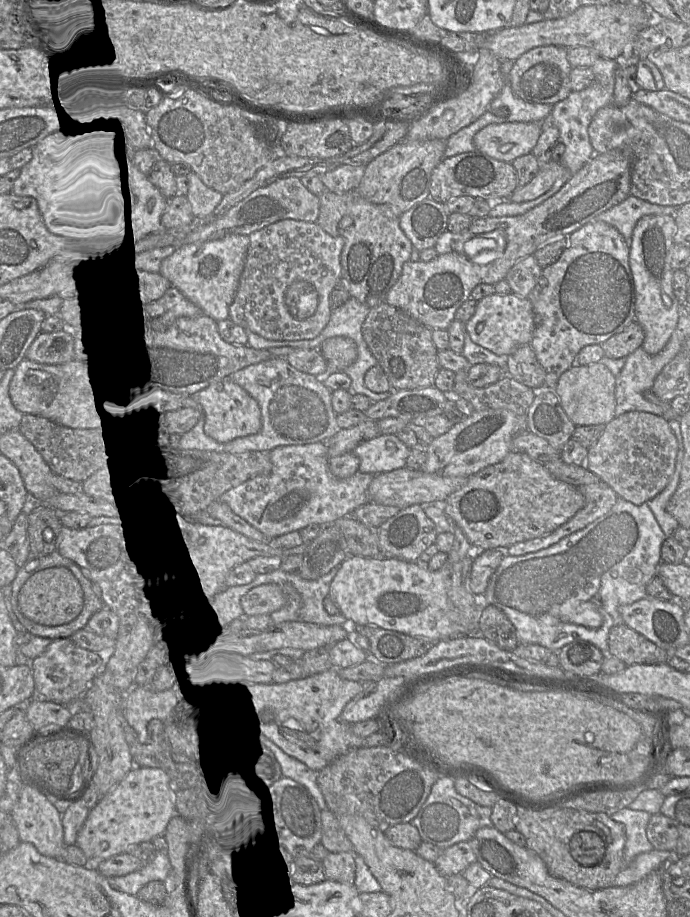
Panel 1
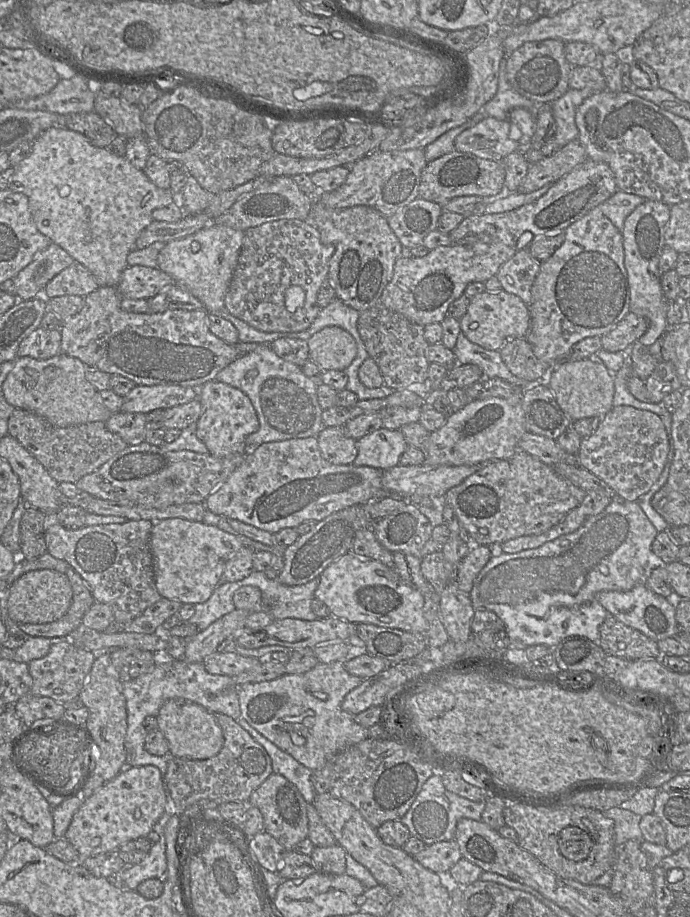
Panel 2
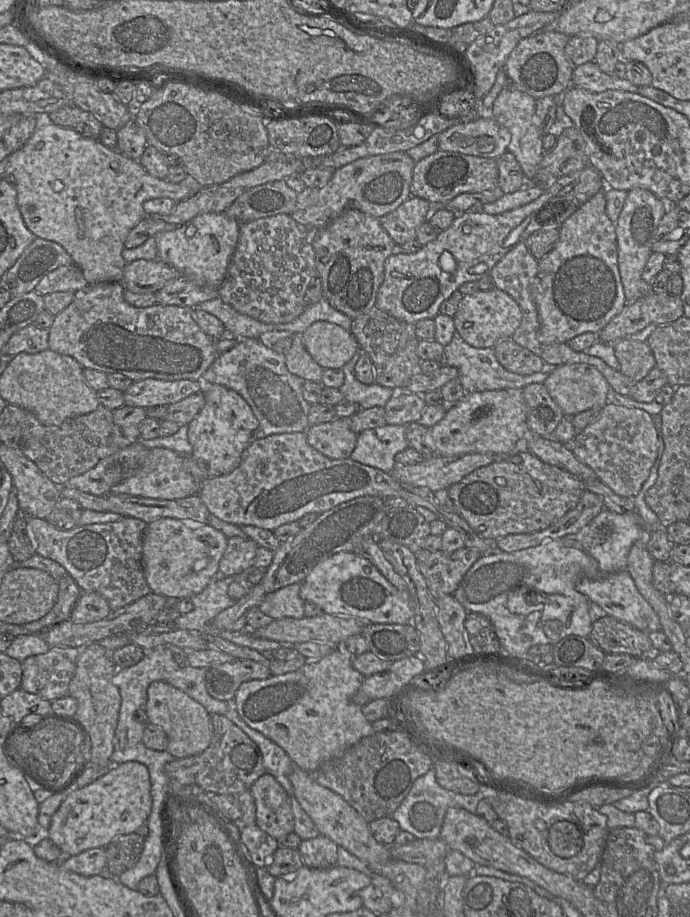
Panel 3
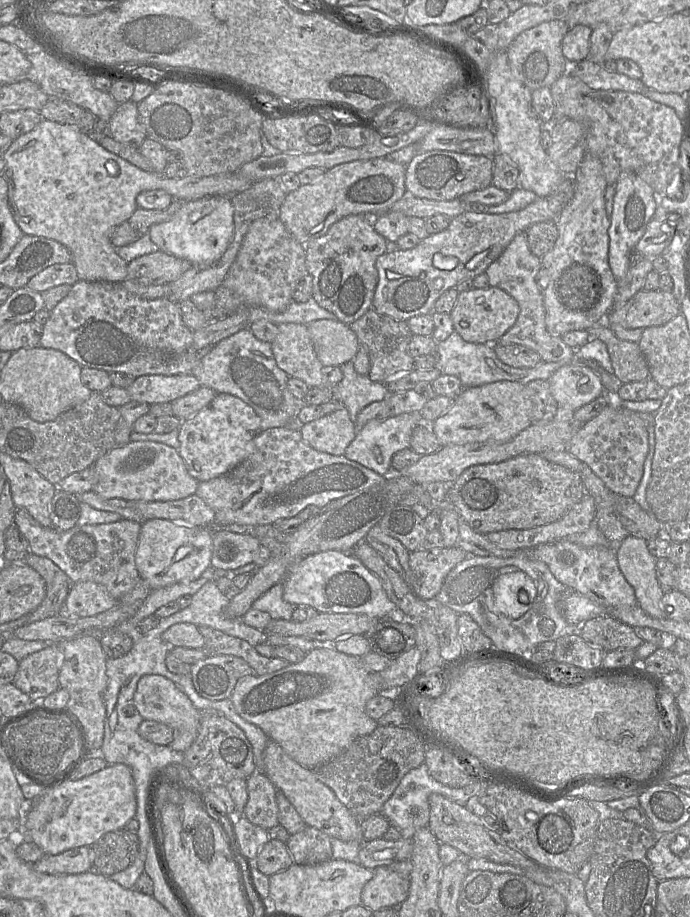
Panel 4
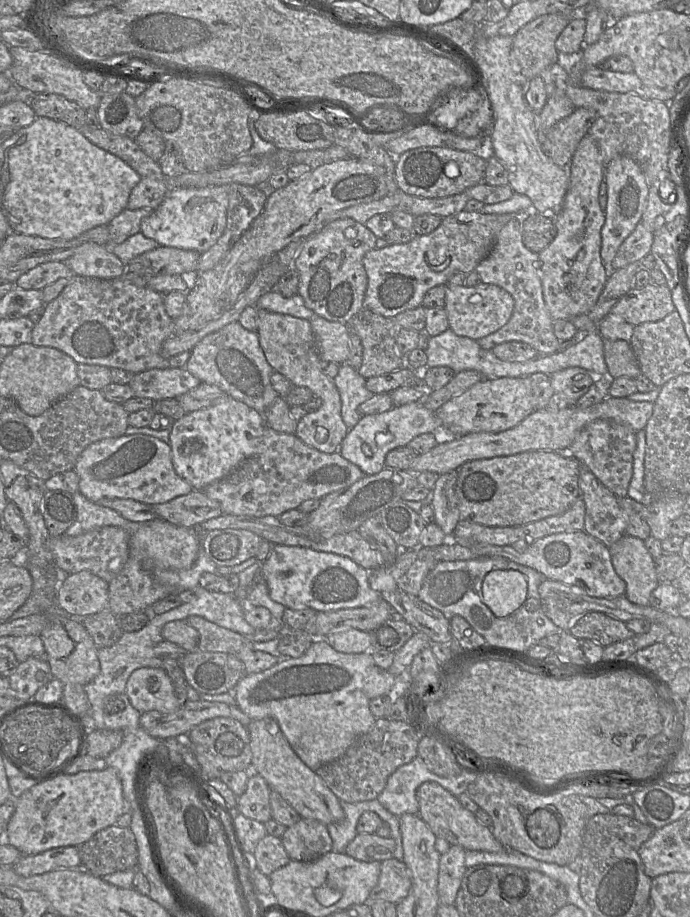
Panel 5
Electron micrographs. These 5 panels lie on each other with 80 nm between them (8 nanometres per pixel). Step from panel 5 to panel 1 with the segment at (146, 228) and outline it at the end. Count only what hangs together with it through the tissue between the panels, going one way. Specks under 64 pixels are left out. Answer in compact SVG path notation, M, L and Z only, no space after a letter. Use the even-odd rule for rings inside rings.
M233 234L217 240L181 246L161 261L159 273L198 306L203 314L215 321L228 319L229 307L239 285L249 242L248 235Z

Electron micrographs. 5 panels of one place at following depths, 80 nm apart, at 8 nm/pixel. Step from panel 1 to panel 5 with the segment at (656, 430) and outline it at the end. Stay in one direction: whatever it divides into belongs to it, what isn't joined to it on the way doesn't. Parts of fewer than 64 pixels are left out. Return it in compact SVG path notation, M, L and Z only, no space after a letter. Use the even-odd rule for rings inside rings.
M599 419L589 423L568 447L568 454L590 470L617 498L627 497L633 476L633 454L637 447L637 432L629 427Z

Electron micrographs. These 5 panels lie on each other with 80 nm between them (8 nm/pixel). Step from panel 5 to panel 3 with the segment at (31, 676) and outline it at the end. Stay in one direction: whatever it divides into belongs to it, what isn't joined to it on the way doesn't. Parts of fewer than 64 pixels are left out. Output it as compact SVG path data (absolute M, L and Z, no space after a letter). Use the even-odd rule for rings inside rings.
M52 646L44 654L26 658L22 663L20 688L50 702L68 695L68 687L76 670L80 648Z

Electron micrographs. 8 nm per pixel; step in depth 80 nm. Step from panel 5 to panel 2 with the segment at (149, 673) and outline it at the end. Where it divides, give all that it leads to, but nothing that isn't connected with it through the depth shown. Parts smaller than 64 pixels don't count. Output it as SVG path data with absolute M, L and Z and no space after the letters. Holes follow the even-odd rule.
M181 699L168 700L159 709L156 719L167 741L169 756L205 760L215 756L223 746L223 733L213 714L198 704Z

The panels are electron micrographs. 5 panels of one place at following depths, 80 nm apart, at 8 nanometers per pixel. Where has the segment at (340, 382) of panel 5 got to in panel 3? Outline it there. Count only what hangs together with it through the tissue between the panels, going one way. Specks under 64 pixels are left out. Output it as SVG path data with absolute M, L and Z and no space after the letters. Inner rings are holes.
M358 348L353 358L342 367L345 379L339 390L347 402L359 405L360 410L374 406L384 407L397 390L377 383L363 384L357 380L354 368L362 354L364 354L364 352L361 348Z

